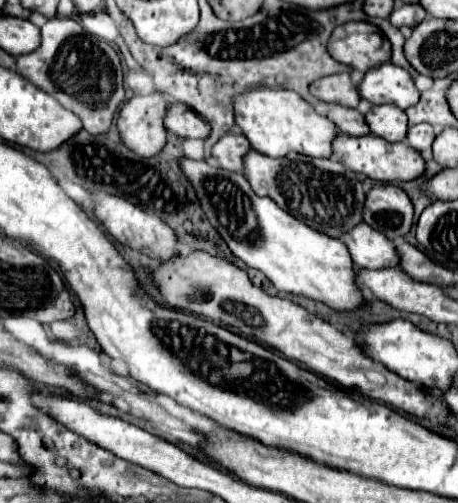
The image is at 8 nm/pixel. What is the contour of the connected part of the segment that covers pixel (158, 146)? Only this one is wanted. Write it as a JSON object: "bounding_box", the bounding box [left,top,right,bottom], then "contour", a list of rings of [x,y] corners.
{"bounding_box":[117,93,169,157],"contour":[[[163,93],[137,95],[123,103],[117,121],[123,143],[141,157],[157,155],[167,143],[163,125],[167,107],[169,99]]]}

